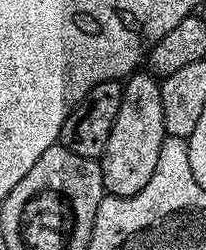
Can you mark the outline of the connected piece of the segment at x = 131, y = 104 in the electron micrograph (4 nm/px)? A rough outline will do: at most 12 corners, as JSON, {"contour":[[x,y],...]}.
{"contour":[[125,78],[100,158],[111,197],[144,191],[166,138],[159,78]]}

